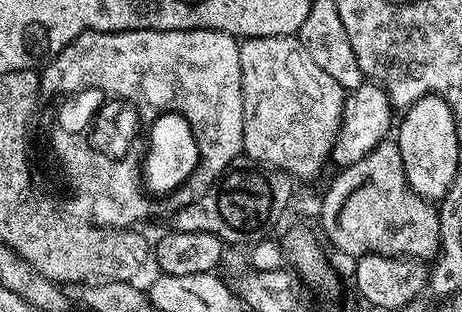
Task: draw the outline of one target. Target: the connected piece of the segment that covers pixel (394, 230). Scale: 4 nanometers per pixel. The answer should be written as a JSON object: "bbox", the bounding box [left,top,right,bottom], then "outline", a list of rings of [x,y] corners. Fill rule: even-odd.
{"bbox":[339,139,441,262],"outline":[[[384,139],[358,162],[365,179],[361,179],[361,191],[347,203],[349,209],[345,207],[341,215],[339,247],[343,247],[343,255],[359,258],[359,251],[375,247],[379,235],[383,235],[387,237],[387,249],[397,251],[397,258],[428,262],[441,247],[441,221],[435,221],[441,215],[436,204],[425,207],[423,203],[429,200],[410,187],[396,140]]]}

